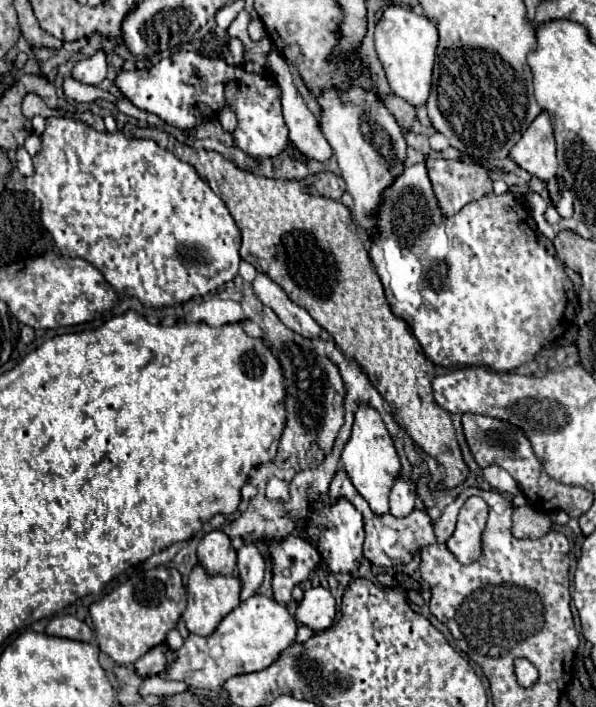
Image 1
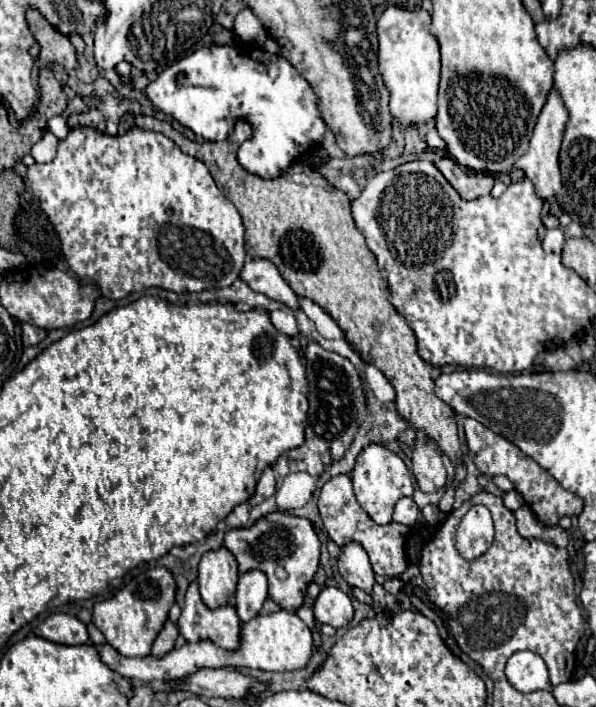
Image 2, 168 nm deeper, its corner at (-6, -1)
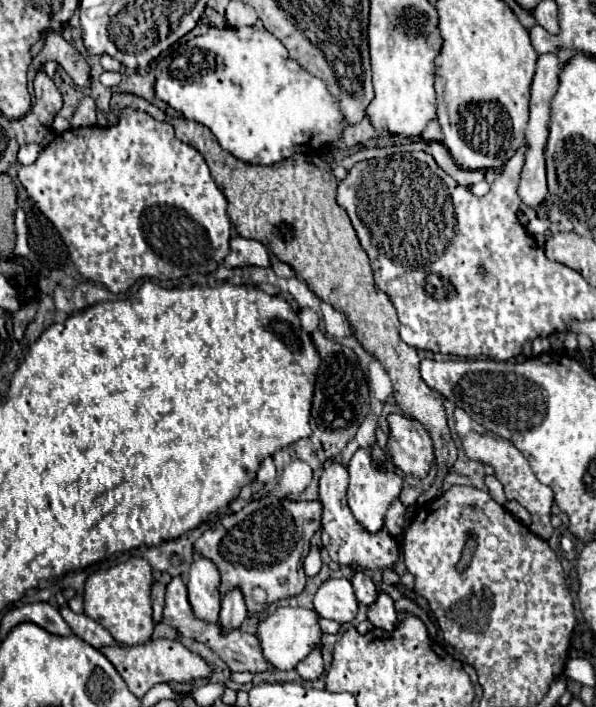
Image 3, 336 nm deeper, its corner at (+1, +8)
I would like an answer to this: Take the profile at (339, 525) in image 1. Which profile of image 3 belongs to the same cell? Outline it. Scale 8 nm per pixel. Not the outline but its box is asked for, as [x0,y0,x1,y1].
[353,572,377,606]

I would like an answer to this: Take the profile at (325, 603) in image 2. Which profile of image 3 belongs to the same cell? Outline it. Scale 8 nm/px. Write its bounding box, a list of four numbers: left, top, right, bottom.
[315,578,357,624]

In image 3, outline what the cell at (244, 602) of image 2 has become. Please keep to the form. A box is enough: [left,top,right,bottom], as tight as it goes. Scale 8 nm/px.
[219,590,247,634]

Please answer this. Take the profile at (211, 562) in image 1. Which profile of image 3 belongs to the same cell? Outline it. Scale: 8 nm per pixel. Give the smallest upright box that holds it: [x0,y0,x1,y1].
[187,556,221,624]

